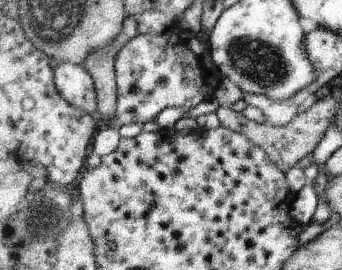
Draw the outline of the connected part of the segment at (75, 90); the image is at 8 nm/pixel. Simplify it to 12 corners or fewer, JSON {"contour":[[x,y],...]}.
{"contour":[[63,62],[55,83],[71,105],[98,116],[95,80],[84,65]]}

